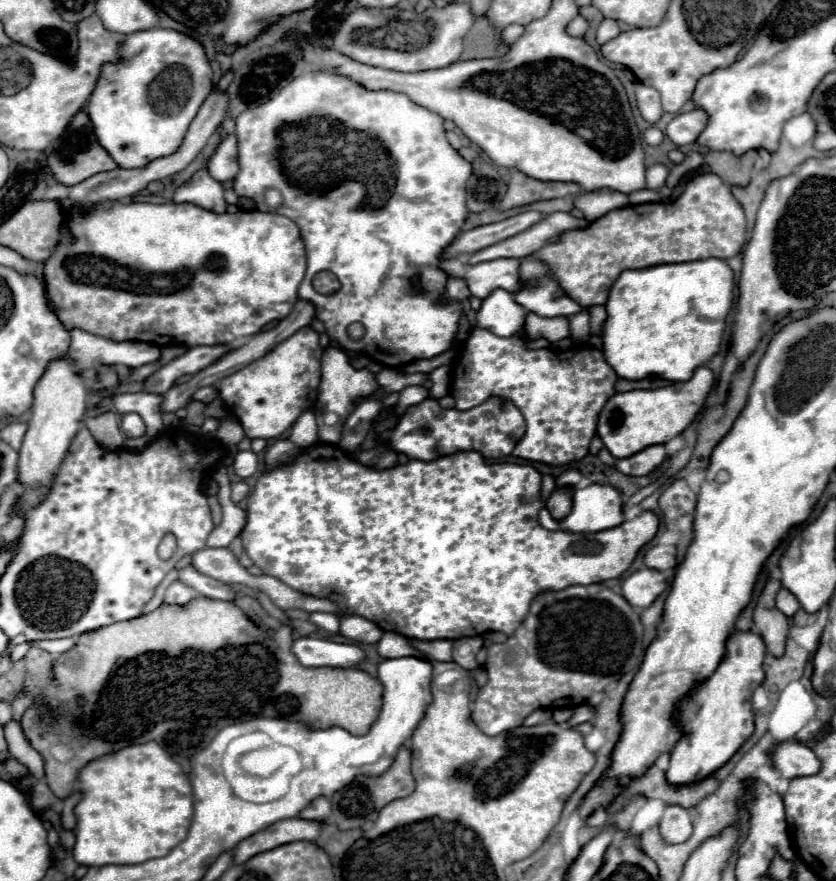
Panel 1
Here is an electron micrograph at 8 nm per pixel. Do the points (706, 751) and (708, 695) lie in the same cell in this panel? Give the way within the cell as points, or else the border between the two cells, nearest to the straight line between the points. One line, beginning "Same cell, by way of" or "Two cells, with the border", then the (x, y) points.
Same cell, by way of (709, 723)

